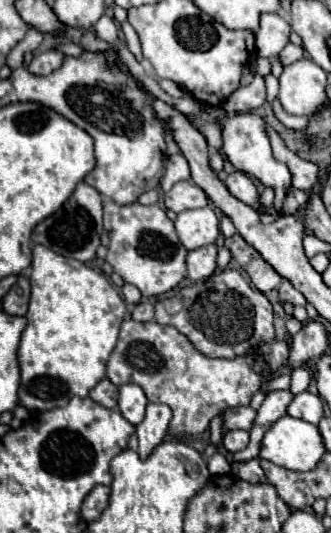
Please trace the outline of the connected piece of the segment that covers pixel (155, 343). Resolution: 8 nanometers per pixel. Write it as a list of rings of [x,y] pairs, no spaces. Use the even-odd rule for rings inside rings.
[[[132,319],[122,321],[118,343],[106,371],[114,385],[136,383],[144,389],[148,401],[166,403],[174,413],[168,427],[172,435],[198,435],[206,431],[210,421],[224,409],[248,405],[260,389],[262,379],[250,369],[250,357],[206,359],[206,355],[174,327],[162,327],[156,321],[138,323]]]

